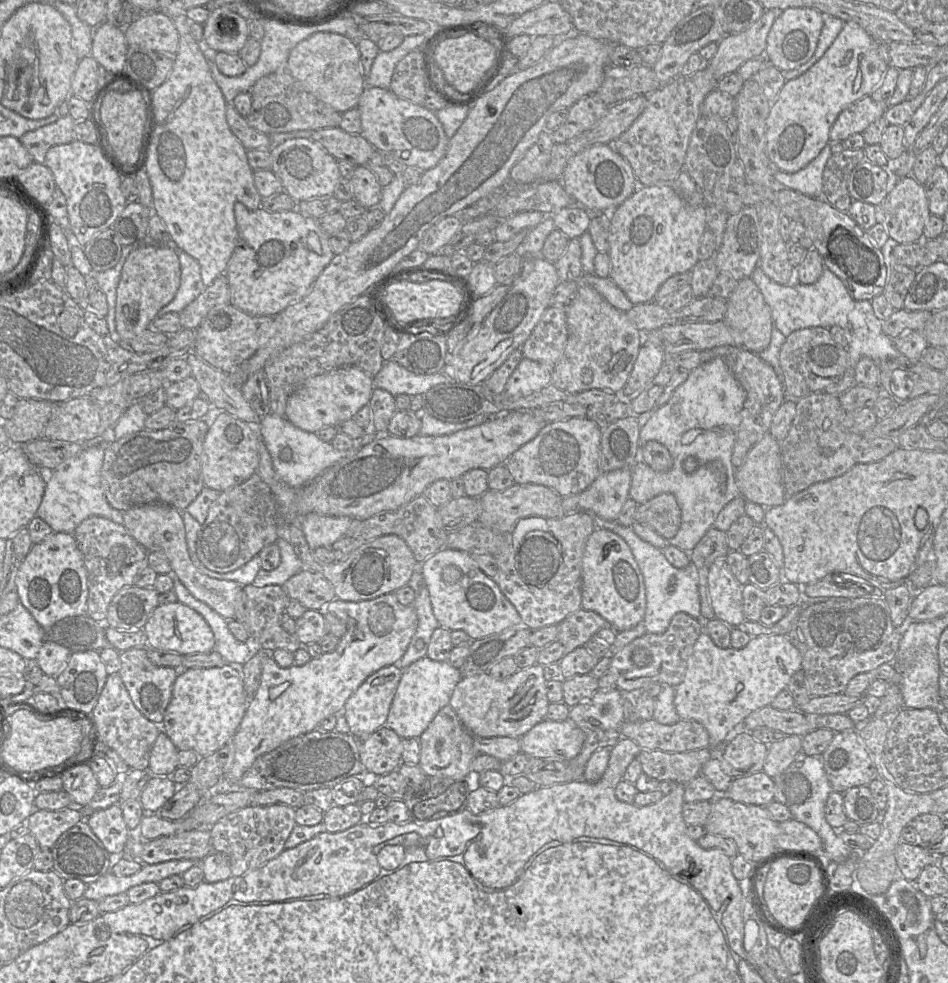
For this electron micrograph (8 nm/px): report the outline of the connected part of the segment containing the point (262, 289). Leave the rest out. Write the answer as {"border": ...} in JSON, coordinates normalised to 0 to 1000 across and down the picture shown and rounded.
{"border":[[[247,208],[251,234],[251,248],[246,255],[237,279],[242,286],[243,309],[264,321],[291,321],[304,311],[315,307],[352,261],[348,239],[336,229],[335,223],[314,214],[282,216],[273,211],[265,215],[257,208]]]}

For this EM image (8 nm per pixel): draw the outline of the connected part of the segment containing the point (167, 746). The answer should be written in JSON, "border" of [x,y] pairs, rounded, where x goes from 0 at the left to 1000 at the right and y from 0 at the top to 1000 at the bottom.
{"border":[[[169,745],[158,765],[156,784],[160,789],[180,790],[188,780],[188,762]]]}

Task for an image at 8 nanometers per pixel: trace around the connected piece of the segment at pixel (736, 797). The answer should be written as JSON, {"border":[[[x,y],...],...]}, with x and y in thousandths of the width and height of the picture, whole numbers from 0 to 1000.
{"border":[[[804,783],[790,789],[772,792],[766,807],[758,809],[766,809],[776,816],[807,821],[816,815],[816,793]]]}

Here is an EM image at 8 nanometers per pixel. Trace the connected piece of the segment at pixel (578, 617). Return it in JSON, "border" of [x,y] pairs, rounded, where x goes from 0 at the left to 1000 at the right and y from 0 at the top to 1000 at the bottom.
{"border":[[[612,619],[589,635],[588,651],[598,664],[616,655],[635,639],[645,639],[642,634],[627,622]]]}

